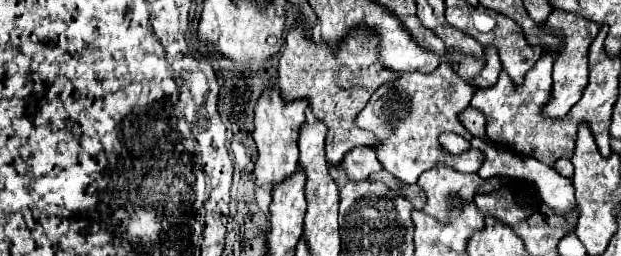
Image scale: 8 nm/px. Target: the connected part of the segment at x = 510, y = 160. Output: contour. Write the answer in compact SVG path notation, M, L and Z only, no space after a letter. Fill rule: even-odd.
M473 137L473 139L471 139L471 145L477 147L477 149L481 149L481 151L485 153L483 167L479 169L479 175L481 175L481 177L489 179L489 177L493 177L493 175L505 175L505 177L513 177L513 179L531 181L531 183L537 185L541 199L543 199L551 209L555 209L555 211L559 211L559 213L567 213L567 211L571 211L571 209L575 207L575 189L573 189L571 179L561 177L561 175L555 173L549 165L545 165L545 163L533 159L533 157L525 157L525 155L521 155L521 153L513 153L513 151L499 149L499 147L495 147L493 143L487 143L487 141L479 139L479 137Z

